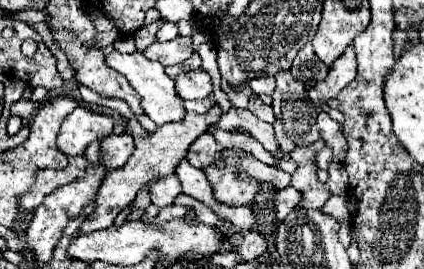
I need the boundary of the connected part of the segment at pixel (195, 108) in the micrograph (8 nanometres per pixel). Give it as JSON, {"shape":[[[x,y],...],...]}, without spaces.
{"shape":[[[201,98],[201,100],[191,100],[191,102],[185,102],[185,110],[189,112],[195,112],[195,114],[205,114],[209,108],[211,108],[211,98]]]}

